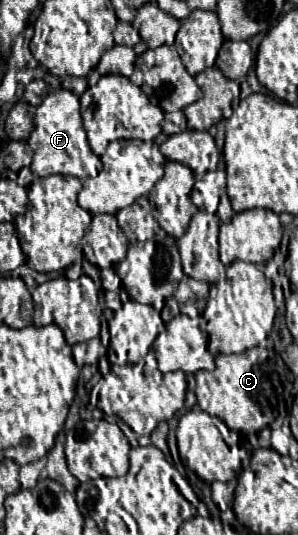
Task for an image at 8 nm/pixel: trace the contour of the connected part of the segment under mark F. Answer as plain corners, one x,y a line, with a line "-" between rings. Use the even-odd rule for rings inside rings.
56,90
44,98
36,108
34,130
28,138
30,148
34,150
34,160
30,169
38,176
76,176
76,178
96,177
101,169
100,157
95,155
88,143
86,132
82,128
80,102
78,96
70,90

